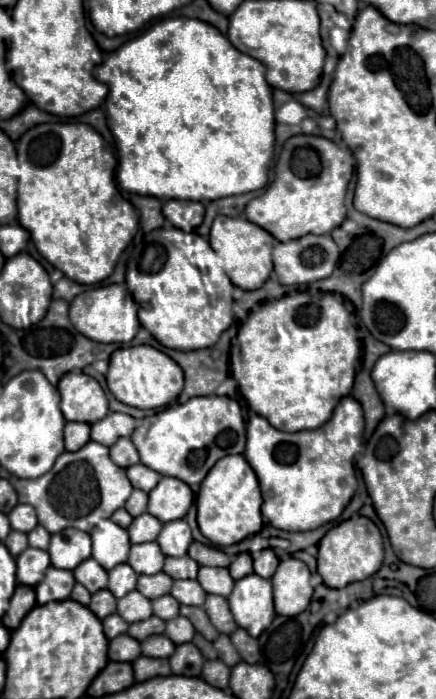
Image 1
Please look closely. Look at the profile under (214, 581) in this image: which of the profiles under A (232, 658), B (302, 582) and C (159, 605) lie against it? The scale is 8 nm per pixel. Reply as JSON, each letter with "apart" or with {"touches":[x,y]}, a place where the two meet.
{"A":"apart","B":"apart","C":"apart"}

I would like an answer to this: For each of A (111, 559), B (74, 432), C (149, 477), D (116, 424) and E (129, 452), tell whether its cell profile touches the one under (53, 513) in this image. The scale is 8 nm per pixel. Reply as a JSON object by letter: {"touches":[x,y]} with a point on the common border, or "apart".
{"A":{"touches":[99,520]},"B":{"touches":[79,448]},"C":{"touches":[129,479]},"D":{"touches":[99,442]},"E":{"touches":[113,461]}}

